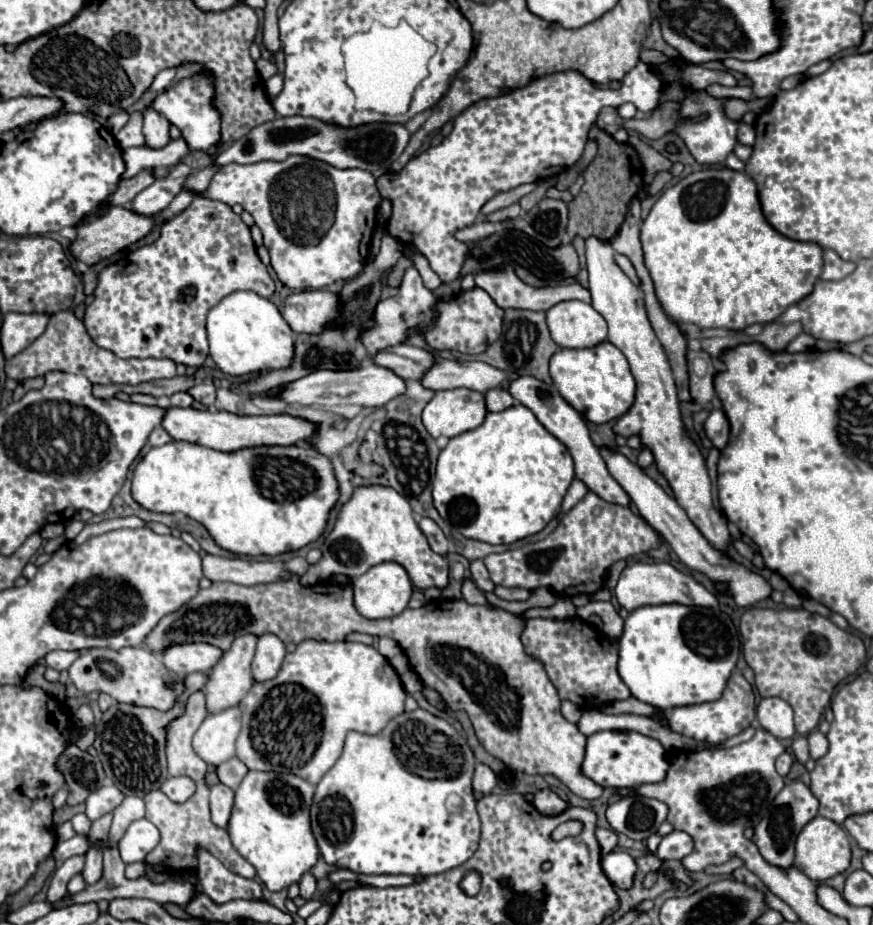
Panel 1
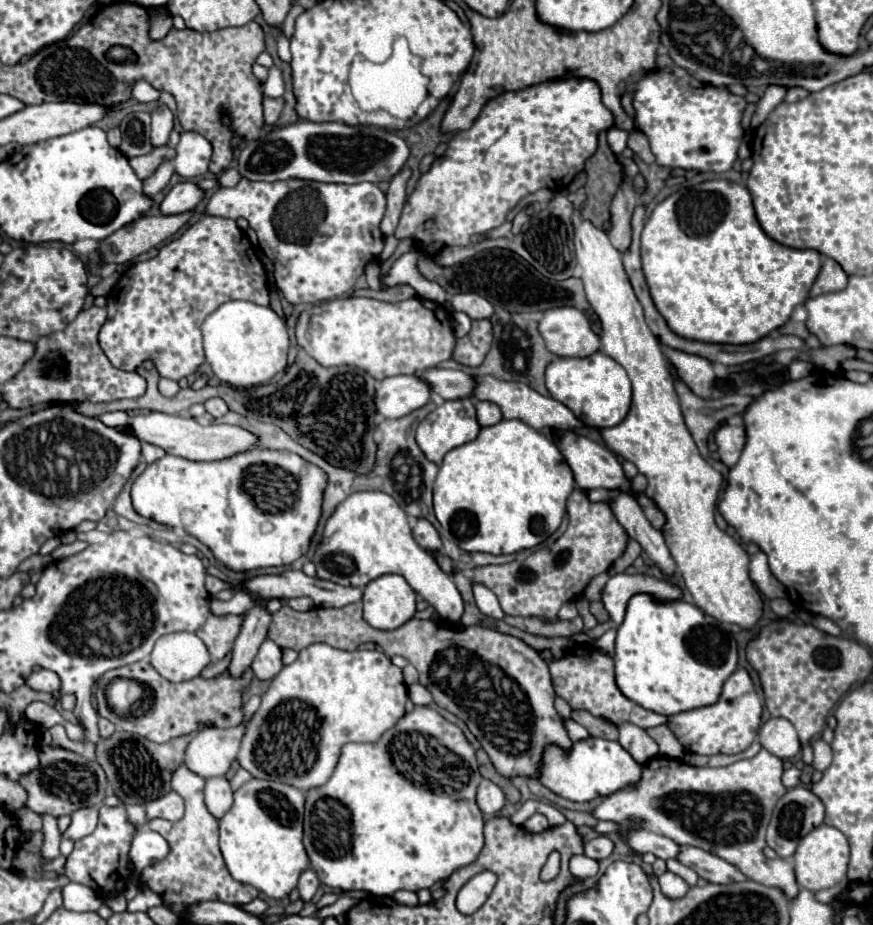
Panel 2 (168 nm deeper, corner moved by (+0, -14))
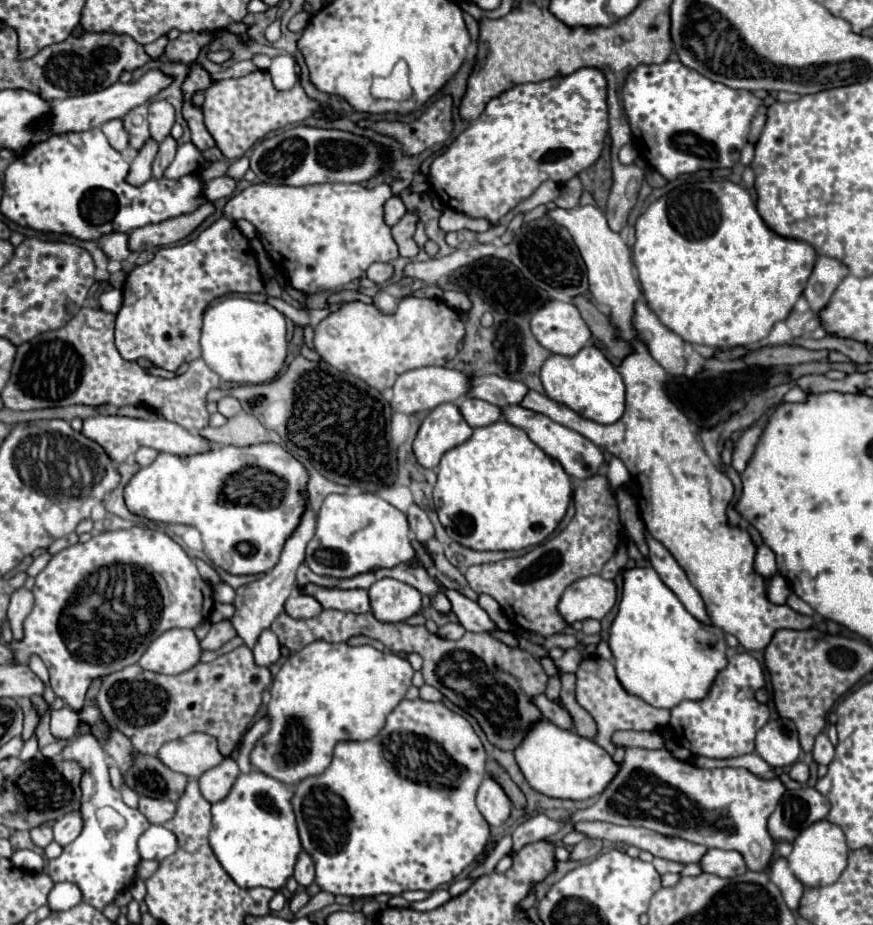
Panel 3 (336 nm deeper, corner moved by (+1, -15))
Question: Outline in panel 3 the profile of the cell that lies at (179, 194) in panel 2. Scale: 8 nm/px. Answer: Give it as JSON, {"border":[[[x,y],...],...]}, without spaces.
{"border":[[[221,176],[221,178],[213,178],[213,180],[205,182],[205,184],[203,184],[203,192],[201,192],[201,196],[203,196],[205,200],[213,202],[213,200],[217,200],[217,198],[231,196],[233,190],[235,190],[235,180]]]}

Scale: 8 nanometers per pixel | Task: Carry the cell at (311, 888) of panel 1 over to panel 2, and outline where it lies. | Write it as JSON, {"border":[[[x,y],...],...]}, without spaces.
{"border":[[[308,867],[308,869],[300,875],[300,881],[298,881],[300,897],[302,897],[304,901],[310,901],[310,899],[314,897],[314,893],[316,893],[318,885],[320,885],[320,881],[318,881],[318,877],[316,877],[314,869],[310,869],[310,867]]]}

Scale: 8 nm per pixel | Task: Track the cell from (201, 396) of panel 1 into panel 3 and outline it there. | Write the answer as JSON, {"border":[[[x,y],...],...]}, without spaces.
{"border":[[[225,396],[225,398],[221,398],[221,400],[217,402],[217,410],[219,410],[225,418],[231,418],[231,416],[235,416],[235,414],[241,410],[241,404],[239,404],[235,398]]]}

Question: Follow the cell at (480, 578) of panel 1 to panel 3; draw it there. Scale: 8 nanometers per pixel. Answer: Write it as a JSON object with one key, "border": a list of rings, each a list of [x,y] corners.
{"border":[[[481,594],[479,596],[479,600],[477,600],[477,604],[491,616],[491,620],[495,620],[495,624],[501,628],[501,630],[509,630],[509,620],[505,618],[505,614],[503,614],[503,610],[501,610],[501,606],[497,604],[497,600],[495,598],[491,598],[491,596],[487,596],[487,594]]]}

